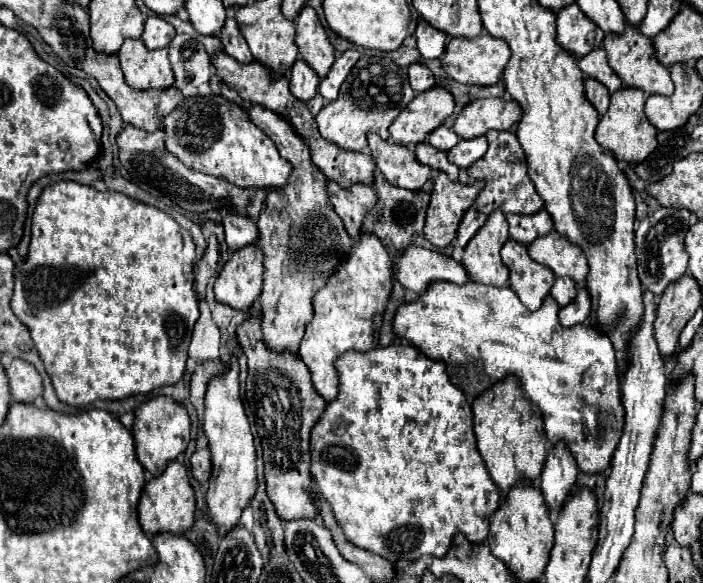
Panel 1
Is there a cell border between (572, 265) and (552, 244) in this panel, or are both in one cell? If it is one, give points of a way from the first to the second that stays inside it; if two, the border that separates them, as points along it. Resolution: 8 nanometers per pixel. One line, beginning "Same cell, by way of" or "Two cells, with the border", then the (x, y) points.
Same cell, by way of (557, 257)

